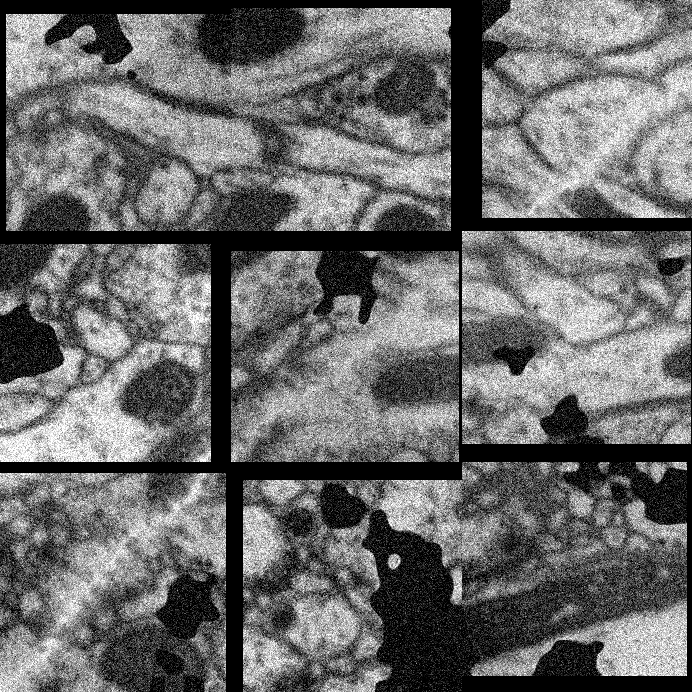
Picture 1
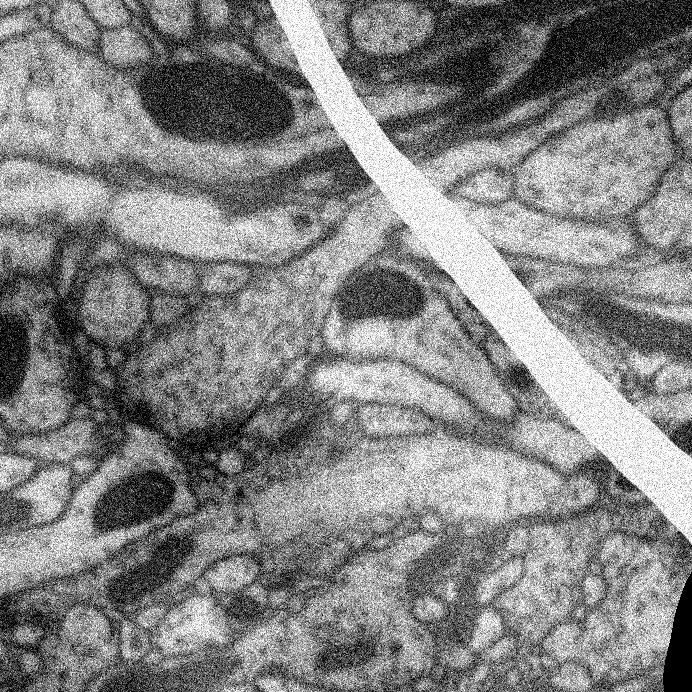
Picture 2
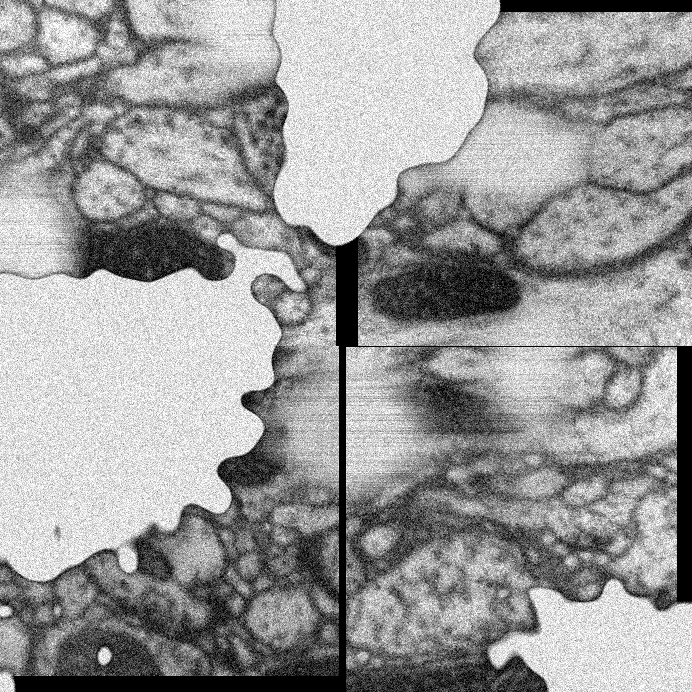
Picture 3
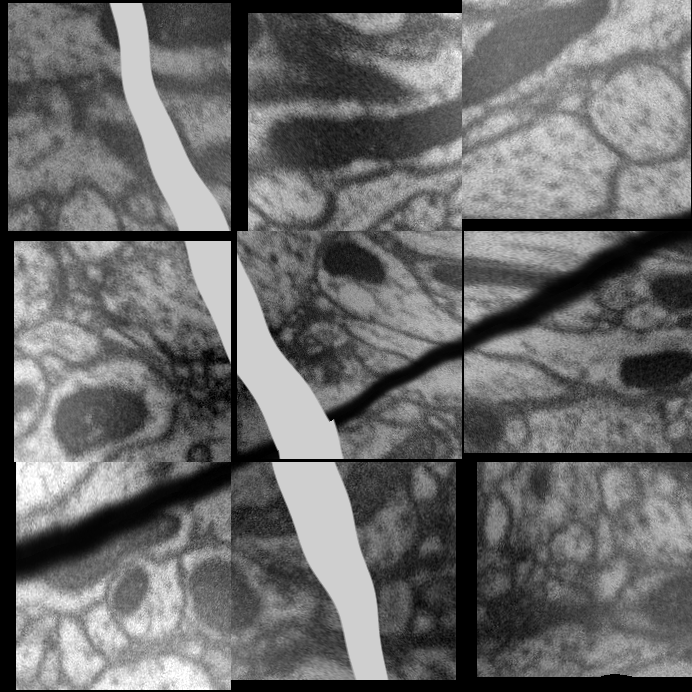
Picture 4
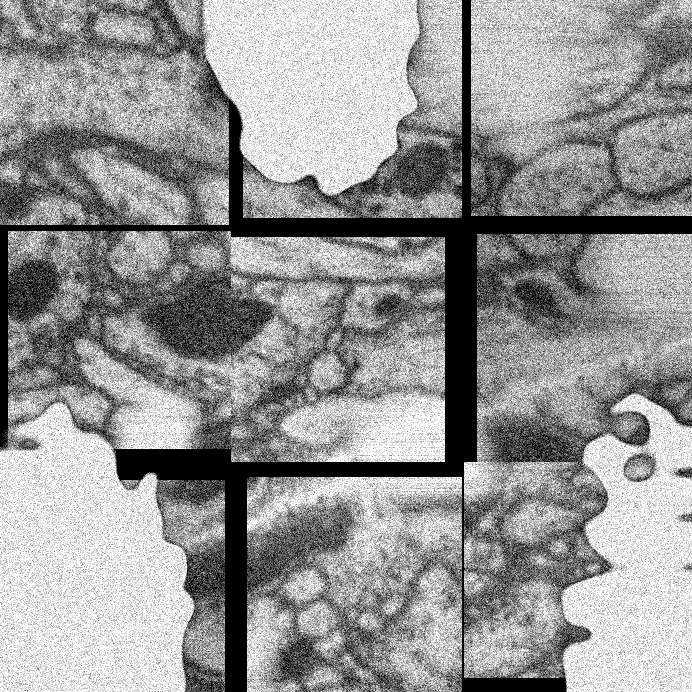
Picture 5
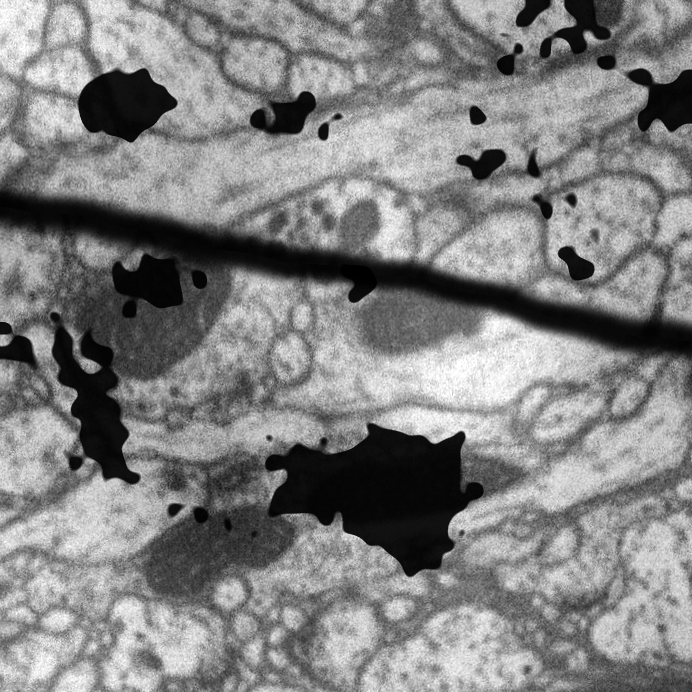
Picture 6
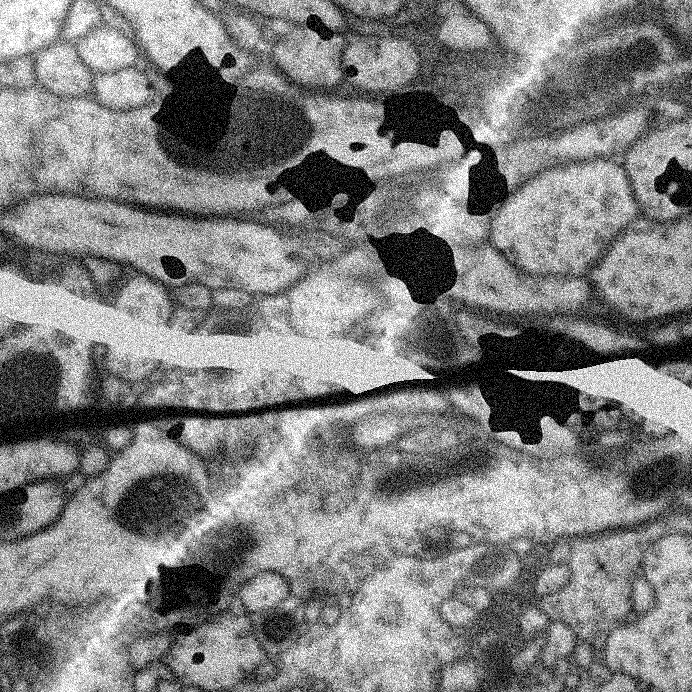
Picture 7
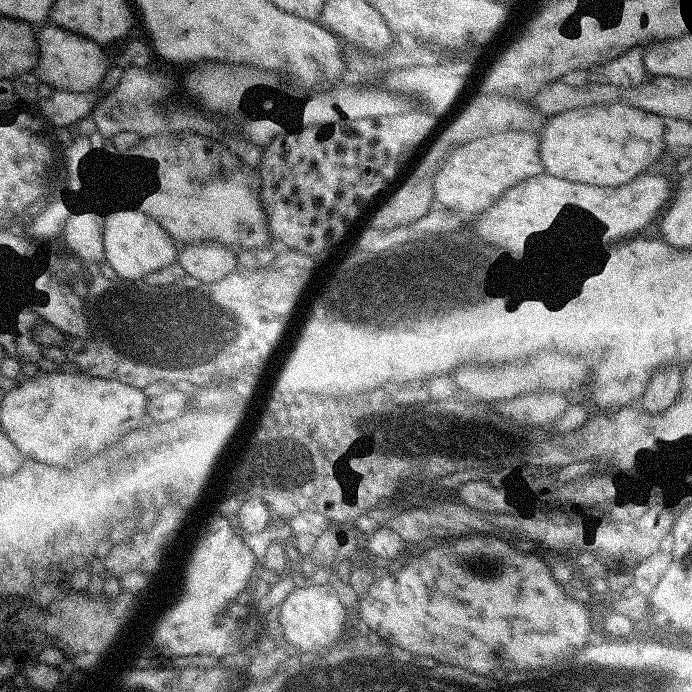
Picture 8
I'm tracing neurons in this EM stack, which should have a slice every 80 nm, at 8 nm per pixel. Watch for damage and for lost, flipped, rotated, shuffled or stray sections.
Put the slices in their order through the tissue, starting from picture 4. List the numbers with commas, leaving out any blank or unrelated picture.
4, 2, 7, 1, 5, 6, 3, 8

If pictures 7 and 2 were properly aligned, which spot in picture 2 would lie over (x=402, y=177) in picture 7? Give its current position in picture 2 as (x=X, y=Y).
(x=417, y=123)

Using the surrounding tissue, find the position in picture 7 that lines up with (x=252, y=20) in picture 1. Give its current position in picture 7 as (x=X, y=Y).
(x=243, y=118)

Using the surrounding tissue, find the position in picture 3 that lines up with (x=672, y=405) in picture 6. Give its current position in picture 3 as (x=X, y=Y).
(x=671, y=399)

